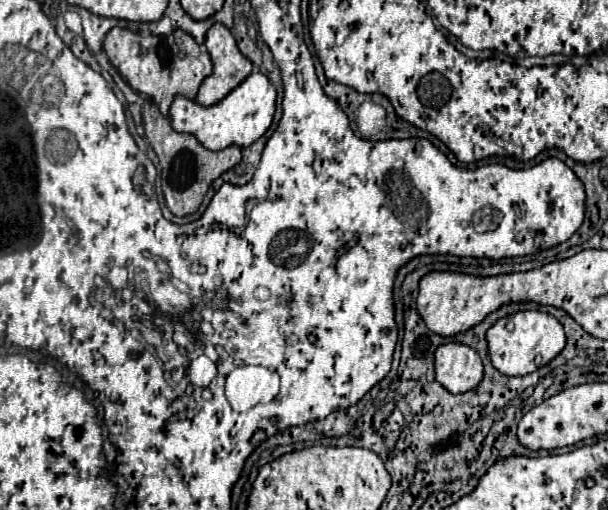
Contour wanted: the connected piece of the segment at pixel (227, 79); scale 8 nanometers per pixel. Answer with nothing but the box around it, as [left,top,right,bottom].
[195,24,253,108]

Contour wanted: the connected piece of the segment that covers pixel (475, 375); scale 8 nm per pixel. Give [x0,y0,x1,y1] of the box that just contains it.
[435,342,483,394]

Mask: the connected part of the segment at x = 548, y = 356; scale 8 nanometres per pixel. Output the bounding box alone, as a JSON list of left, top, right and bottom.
[487,310,567,376]

